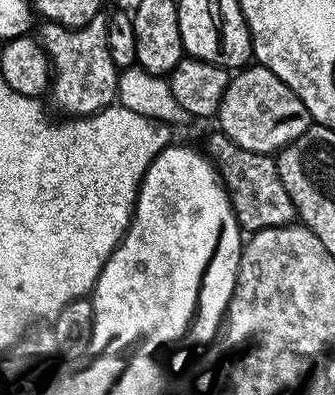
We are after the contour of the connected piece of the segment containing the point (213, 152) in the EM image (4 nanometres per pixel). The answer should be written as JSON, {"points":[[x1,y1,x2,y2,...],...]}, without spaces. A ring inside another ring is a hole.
{"points":[[213,129,206,137,203,151,213,160,213,165,225,184,225,192,229,195,237,224,246,232,252,233,268,227,285,227,297,219,295,205,291,197,287,197,283,181,279,181,279,169,273,155,243,149,235,145,235,141,231,141,219,129]]}

